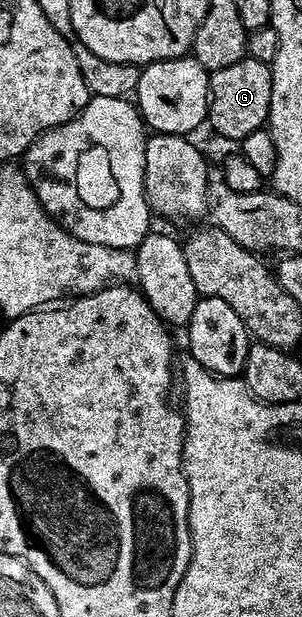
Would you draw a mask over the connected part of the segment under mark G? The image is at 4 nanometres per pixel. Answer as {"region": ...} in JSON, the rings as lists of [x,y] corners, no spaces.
{"region":[[[248,56],[235,64],[212,71],[209,76],[208,125],[213,125],[215,133],[234,140],[246,138],[251,136],[251,132],[262,129],[269,120],[272,83],[273,72],[270,63]]]}

